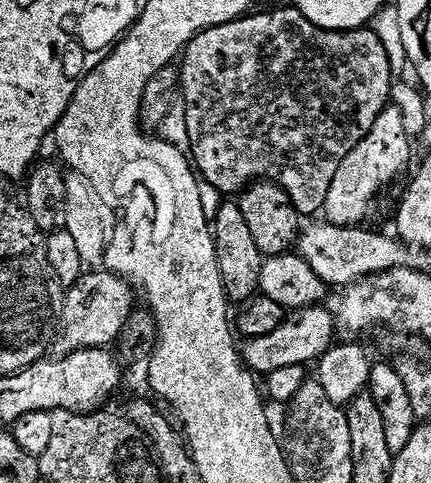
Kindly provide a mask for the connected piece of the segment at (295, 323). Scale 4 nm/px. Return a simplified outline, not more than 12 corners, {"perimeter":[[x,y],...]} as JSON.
{"perimeter":[[327,305],[300,307],[241,358],[268,377],[318,364],[336,342]]}

